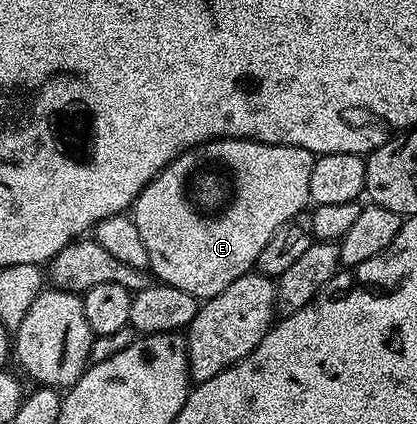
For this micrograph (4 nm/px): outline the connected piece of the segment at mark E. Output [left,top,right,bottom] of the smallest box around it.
[130,138,317,300]

